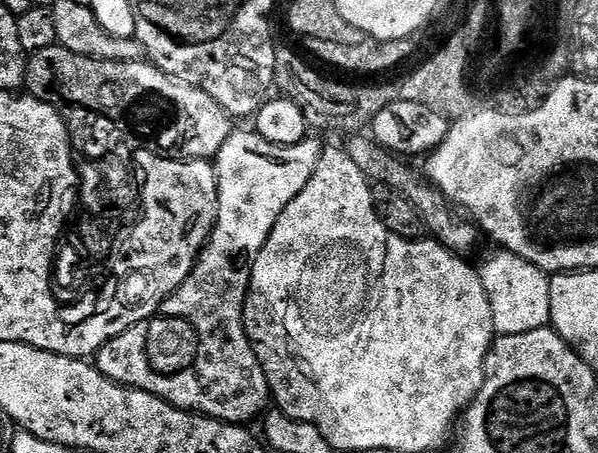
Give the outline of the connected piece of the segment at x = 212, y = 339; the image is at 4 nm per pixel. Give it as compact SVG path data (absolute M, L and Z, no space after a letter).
M253 129L231 130L228 141L224 141L220 153L213 160L214 171L218 175L218 219L208 241L202 246L192 273L158 310L160 319L166 324L183 323L194 334L194 351L178 351L170 335L164 336L162 344L158 344L155 320L145 319L99 349L96 366L100 373L104 373L104 377L122 387L134 387L138 391L152 393L165 403L179 407L181 411L192 411L207 419L219 419L221 423L246 425L249 419L259 414L258 419L267 410L266 399L268 403L271 398L270 386L242 320L246 308L246 291L250 288L254 258L260 249L264 249L280 213L284 213L300 189L308 185L323 150L323 144L318 144L314 137L307 137L296 145L276 145L272 141L264 141L264 137L260 137Z

